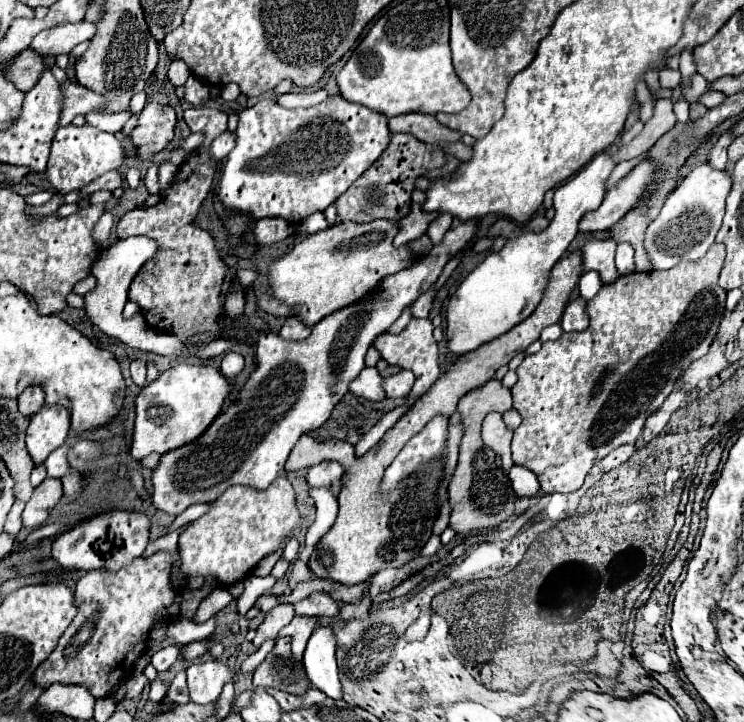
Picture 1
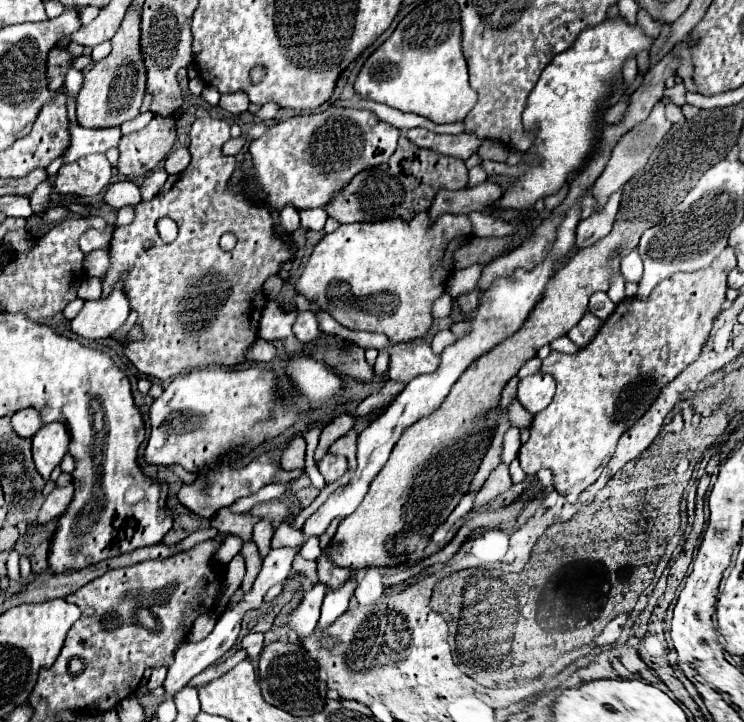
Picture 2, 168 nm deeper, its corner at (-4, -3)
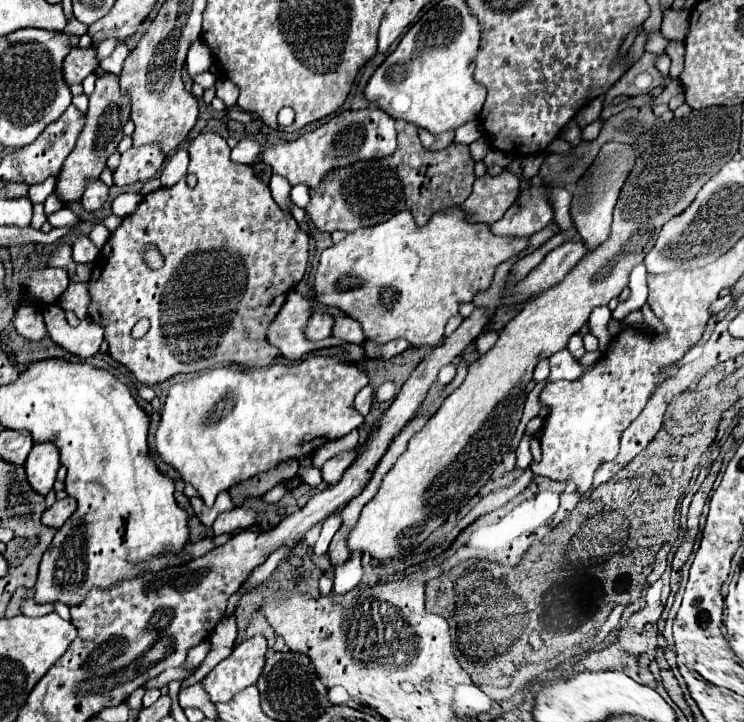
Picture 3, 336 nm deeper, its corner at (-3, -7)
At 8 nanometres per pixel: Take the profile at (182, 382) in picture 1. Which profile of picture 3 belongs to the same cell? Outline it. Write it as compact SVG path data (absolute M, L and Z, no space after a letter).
M309 356L299 364L279 362L269 368L223 366L189 376L169 388L155 438L157 454L197 490L207 506L213 506L217 494L229 490L233 484L267 472L285 460L307 458L317 446L323 446L323 442L339 440L359 428L363 416L355 410L353 398L367 382L367 374L361 366L349 364L339 356Z

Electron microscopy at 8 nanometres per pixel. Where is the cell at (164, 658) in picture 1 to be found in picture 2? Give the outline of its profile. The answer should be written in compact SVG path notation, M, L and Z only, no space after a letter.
M158 666L158 668L152 670L152 676L150 676L150 680L148 680L148 688L150 688L150 690L156 688L156 686L162 686L162 684L164 684L166 670L168 670L166 666Z

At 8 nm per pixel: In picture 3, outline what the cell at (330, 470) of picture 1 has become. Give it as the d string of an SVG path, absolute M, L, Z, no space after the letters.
M351 450L351 452L341 452L341 454L337 454L335 458L327 460L327 462L323 464L323 468L321 468L323 480L325 480L327 484L337 484L337 482L341 480L343 472L353 464L355 456L357 456L357 452Z

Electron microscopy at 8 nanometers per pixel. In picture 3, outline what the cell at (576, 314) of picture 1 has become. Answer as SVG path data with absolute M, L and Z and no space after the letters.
M573 334L573 336L571 336L571 340L569 340L567 350L573 354L573 358L575 358L575 360L583 358L583 354L585 354L585 348L583 348L583 338L581 338L579 334Z

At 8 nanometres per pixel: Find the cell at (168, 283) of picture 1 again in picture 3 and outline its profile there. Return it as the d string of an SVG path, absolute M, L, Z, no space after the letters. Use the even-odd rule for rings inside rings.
M199 134L191 146L189 146L189 170L187 174L195 174L197 176L197 186L189 188L187 186L187 178L183 176L175 186L171 188L159 188L151 194L147 194L143 198L143 202L139 204L137 212L133 216L123 218L121 226L111 234L107 246L103 248L99 260L103 264L95 264L93 272L91 272L91 280L89 280L89 312L87 316L97 322L99 326L103 326L105 330L105 340L109 342L109 356L113 360L117 360L119 364L123 364L129 372L135 374L135 378L147 386L153 384L161 384L169 378L173 378L175 374L187 374L187 372L201 372L201 370L211 370L215 366L219 366L221 362L237 362L241 366L269 366L277 356L279 350L275 346L271 346L267 342L267 328L273 322L273 318L277 316L277 312L281 310L281 306L285 304L287 292L297 286L305 274L307 268L307 254L309 254L309 236L307 232L303 232L299 228L299 224L295 222L295 218L291 214L285 214L277 202L271 196L271 190L253 174L251 166L245 164L235 164L229 160L229 146L227 142L217 136L217 134ZM155 246L159 250L159 254L163 256L163 266L159 270L153 270L147 266L147 262L143 260L143 250ZM141 318L149 318L151 320L151 330L143 336L143 338L133 338L131 336L131 328L135 326L137 320Z

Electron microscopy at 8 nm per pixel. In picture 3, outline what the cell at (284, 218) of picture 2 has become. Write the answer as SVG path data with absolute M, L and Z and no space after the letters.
M273 174L273 176L271 176L271 182L269 182L269 188L271 188L271 192L273 192L275 202L277 202L285 212L289 212L289 210L287 210L289 192L291 192L291 184L289 184L289 180L283 178L283 176L279 176L279 174Z

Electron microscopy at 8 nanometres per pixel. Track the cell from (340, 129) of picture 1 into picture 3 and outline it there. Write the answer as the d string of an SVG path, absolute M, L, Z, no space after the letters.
M367 108L367 110L357 110L357 112L345 110L337 114L335 118L331 118L327 124L297 138L295 142L269 146L261 158L265 164L273 168L275 174L285 176L293 186L305 184L313 188L315 184L319 184L321 176L325 176L333 168L341 168L345 164L353 164L359 160L391 156L397 148L395 138L397 138L395 120L381 108Z

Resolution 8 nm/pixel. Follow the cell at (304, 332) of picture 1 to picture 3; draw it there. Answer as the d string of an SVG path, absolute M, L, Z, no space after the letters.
M329 314L311 316L311 320L307 324L307 338L309 340L323 340L323 338L331 336L333 324L335 324L335 318Z

